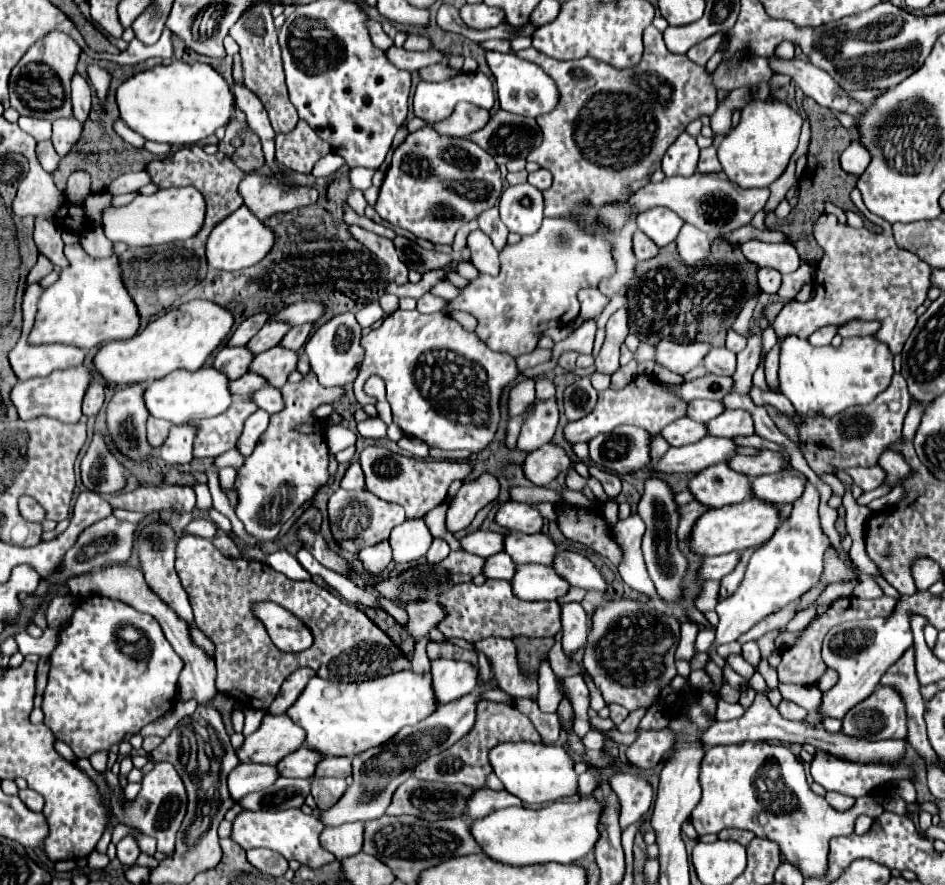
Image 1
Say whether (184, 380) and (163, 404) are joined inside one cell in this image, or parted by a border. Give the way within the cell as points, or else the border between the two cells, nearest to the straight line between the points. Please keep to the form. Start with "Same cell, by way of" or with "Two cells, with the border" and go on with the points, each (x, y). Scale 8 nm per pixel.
Same cell, by way of (176, 394)

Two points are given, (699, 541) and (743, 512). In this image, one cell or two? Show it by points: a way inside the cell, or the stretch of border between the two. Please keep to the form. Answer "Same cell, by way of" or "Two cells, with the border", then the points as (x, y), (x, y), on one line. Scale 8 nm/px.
Same cell, by way of (717, 518)

